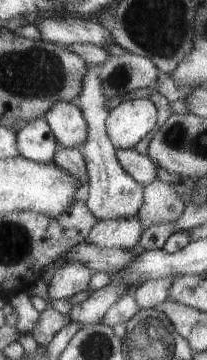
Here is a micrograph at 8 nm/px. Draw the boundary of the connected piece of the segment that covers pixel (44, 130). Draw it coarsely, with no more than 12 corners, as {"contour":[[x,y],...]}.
{"contour":[[43,116],[23,124],[24,158],[53,162],[60,144]]}

